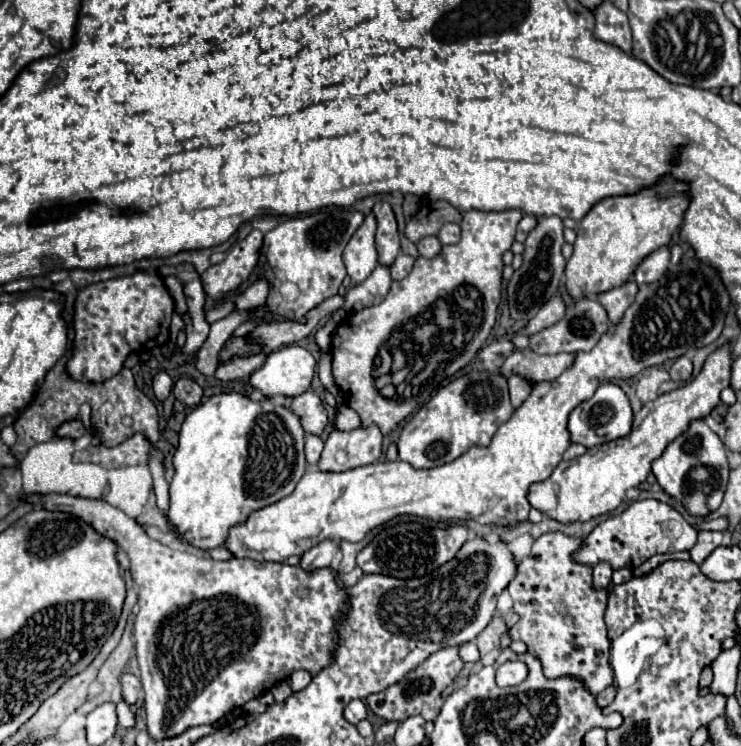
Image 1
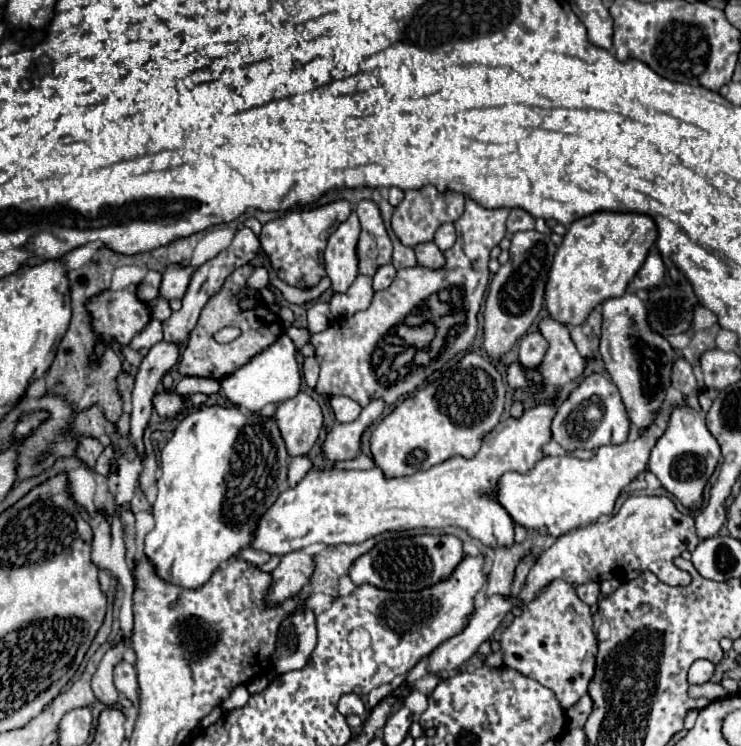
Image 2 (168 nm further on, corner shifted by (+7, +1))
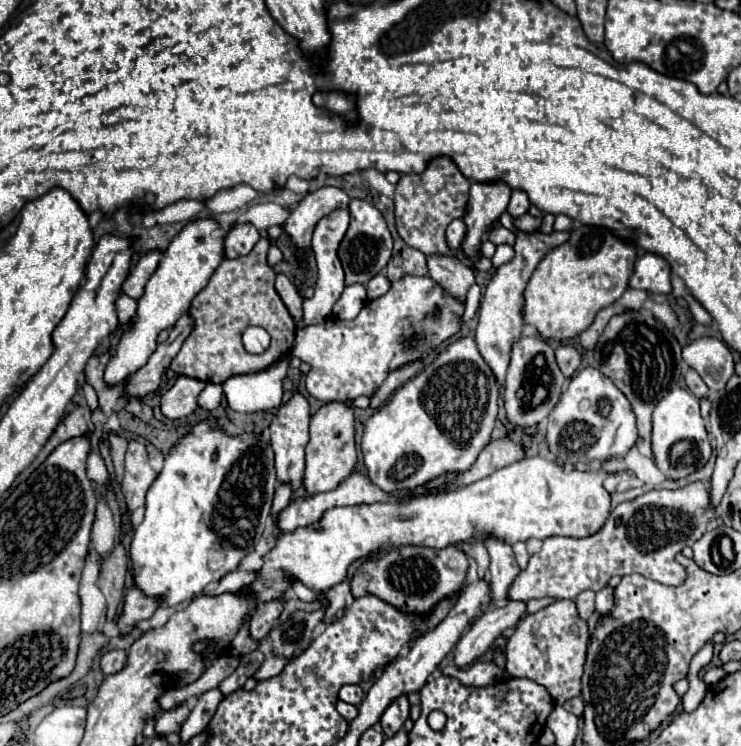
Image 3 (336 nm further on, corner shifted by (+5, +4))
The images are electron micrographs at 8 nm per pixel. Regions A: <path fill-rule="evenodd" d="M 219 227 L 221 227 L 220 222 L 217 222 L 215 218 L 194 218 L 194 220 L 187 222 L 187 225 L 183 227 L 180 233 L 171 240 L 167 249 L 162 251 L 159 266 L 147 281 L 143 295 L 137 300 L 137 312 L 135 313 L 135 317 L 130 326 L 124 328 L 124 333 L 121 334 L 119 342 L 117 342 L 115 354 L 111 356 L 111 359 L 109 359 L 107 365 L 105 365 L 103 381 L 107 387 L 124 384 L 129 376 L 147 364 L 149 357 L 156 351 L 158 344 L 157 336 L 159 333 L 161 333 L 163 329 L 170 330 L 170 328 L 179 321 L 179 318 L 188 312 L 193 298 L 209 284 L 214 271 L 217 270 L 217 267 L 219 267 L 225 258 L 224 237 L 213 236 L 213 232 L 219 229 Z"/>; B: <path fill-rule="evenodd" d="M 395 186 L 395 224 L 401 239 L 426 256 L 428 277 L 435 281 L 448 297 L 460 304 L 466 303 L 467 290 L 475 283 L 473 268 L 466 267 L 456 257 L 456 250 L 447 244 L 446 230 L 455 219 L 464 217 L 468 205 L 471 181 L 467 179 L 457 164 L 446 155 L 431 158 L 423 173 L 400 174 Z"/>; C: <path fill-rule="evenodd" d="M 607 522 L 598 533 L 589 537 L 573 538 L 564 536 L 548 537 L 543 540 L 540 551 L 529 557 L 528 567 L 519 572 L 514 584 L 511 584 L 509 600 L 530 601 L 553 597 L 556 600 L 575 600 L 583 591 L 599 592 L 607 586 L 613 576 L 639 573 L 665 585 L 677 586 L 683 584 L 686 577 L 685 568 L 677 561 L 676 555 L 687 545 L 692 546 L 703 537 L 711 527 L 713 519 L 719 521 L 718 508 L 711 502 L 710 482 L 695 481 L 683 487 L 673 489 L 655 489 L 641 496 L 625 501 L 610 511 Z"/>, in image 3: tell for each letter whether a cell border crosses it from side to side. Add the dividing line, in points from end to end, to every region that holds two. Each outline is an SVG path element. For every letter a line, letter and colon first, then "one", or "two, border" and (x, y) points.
A: one
B: two, border (426, 256), (439, 254), (455, 257)
C: one

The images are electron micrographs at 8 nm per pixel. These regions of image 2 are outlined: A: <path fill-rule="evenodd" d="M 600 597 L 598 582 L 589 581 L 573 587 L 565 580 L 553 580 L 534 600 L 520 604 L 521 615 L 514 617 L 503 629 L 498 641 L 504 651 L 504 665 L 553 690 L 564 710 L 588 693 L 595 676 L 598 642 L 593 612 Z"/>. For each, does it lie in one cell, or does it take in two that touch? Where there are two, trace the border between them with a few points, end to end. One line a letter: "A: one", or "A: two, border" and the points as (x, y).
A: two, border (576, 587), (576, 593), (594, 610)

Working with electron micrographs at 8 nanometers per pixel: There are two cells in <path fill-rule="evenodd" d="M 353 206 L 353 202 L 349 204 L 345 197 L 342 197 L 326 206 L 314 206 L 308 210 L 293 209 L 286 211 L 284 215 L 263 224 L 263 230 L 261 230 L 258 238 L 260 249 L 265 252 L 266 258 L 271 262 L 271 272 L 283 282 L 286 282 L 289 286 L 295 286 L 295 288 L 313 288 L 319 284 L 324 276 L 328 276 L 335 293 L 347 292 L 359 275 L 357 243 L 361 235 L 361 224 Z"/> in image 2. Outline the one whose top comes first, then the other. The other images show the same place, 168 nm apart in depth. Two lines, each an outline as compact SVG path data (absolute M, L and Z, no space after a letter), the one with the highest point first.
M342 197L326 206L286 211L284 215L263 224L263 230L258 238L260 249L265 252L266 258L271 262L271 272L295 288L313 288L319 284L319 281L326 276L324 250L328 236L349 218L353 206L353 202L349 204L345 197Z
M353 210L349 218L328 236L324 263L335 293L347 292L359 275L357 243L360 235L361 224Z

